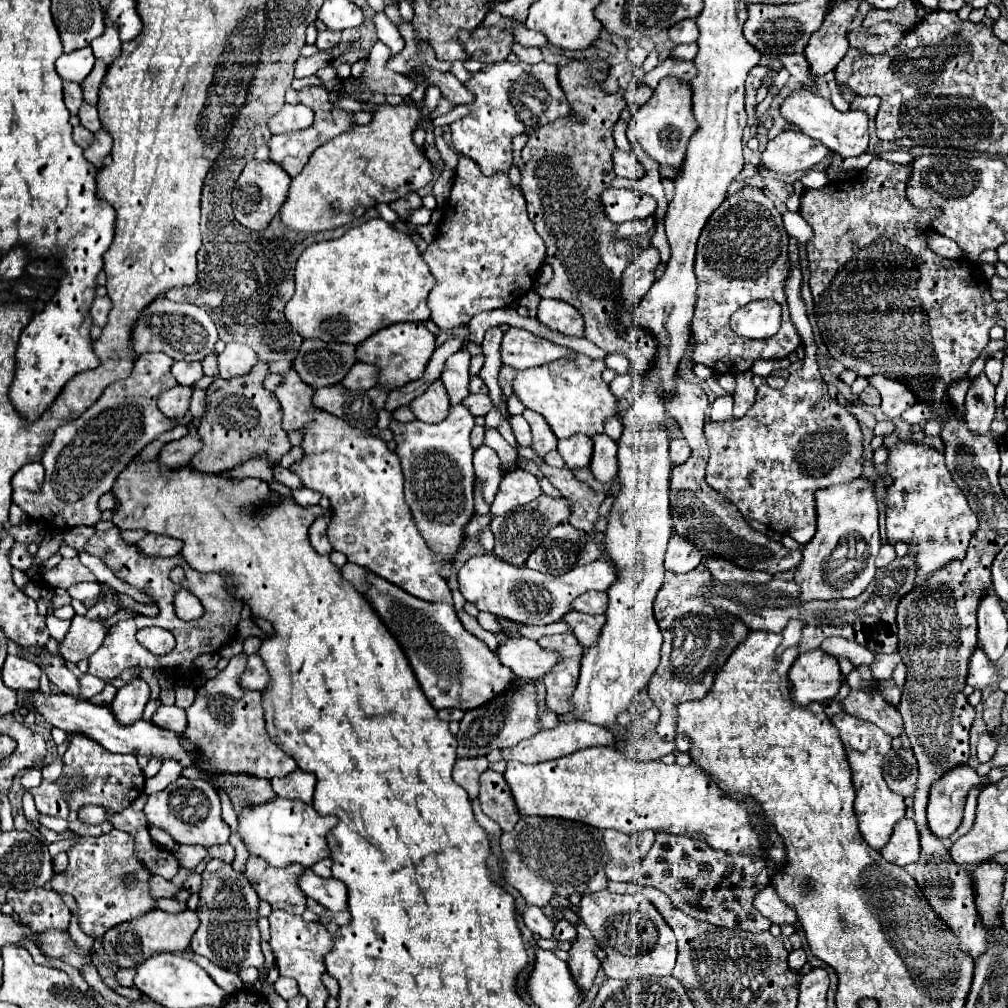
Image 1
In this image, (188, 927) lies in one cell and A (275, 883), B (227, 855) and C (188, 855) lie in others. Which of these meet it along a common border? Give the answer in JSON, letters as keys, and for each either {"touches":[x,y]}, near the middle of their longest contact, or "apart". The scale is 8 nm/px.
{"A":"apart","B":"apart","C":"apart"}

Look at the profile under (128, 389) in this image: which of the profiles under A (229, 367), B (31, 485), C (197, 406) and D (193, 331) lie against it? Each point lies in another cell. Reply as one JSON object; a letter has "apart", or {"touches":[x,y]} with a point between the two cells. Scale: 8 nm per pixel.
{"A":"apart","B":{"touches":[40,487]},"C":"apart","D":{"touches":[158,352]}}

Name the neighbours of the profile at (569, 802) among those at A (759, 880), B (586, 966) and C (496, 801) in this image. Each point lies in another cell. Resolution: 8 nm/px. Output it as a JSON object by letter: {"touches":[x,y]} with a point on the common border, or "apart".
{"A":{"touches":[710,845]},"B":"apart","C":{"touches":[511,795]}}

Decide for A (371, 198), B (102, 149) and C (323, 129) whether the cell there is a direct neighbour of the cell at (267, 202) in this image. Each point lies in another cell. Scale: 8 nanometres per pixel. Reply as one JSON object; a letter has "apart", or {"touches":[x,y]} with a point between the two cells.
{"A":{"touches":[286,197]},"B":"apart","C":{"touches":[281,167]}}

